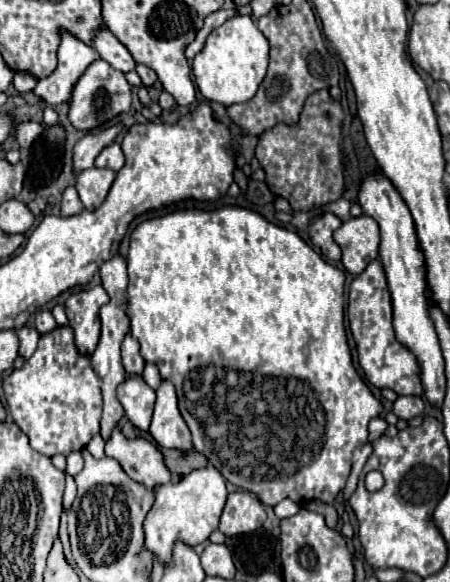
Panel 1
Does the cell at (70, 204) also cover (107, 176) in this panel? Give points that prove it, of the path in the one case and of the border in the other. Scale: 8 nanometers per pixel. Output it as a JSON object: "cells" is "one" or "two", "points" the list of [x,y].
{"cells":"two","points":[[76,183],[77,192],[79,193],[79,198],[81,199],[81,202],[83,202],[84,209]]}

